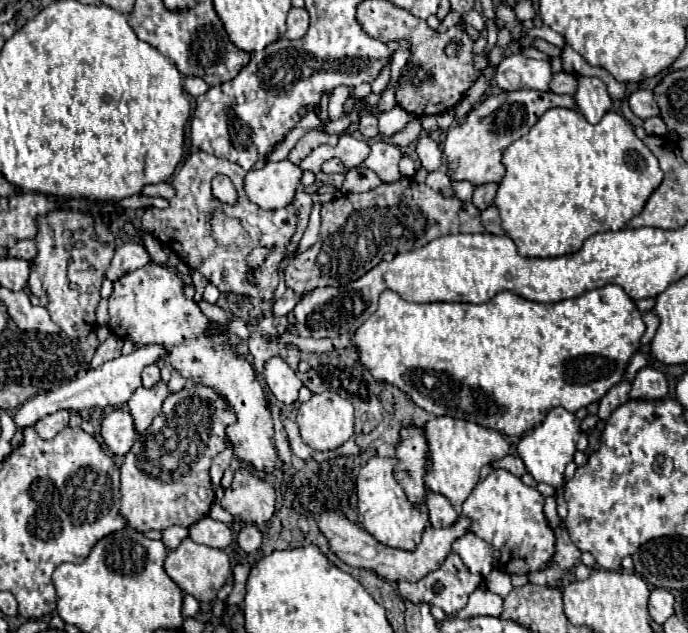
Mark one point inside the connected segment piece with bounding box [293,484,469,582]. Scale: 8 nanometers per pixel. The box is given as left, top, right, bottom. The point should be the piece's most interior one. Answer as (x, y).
(355, 546)

